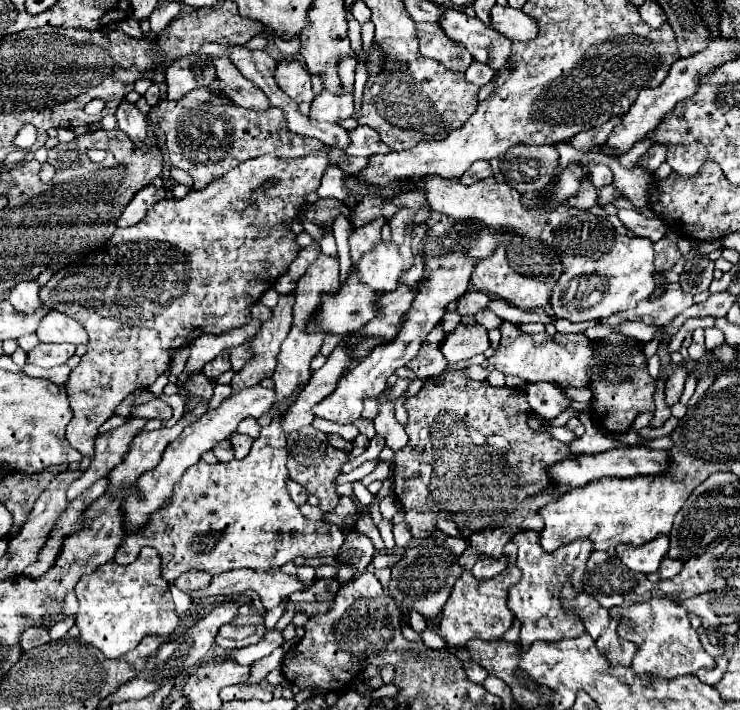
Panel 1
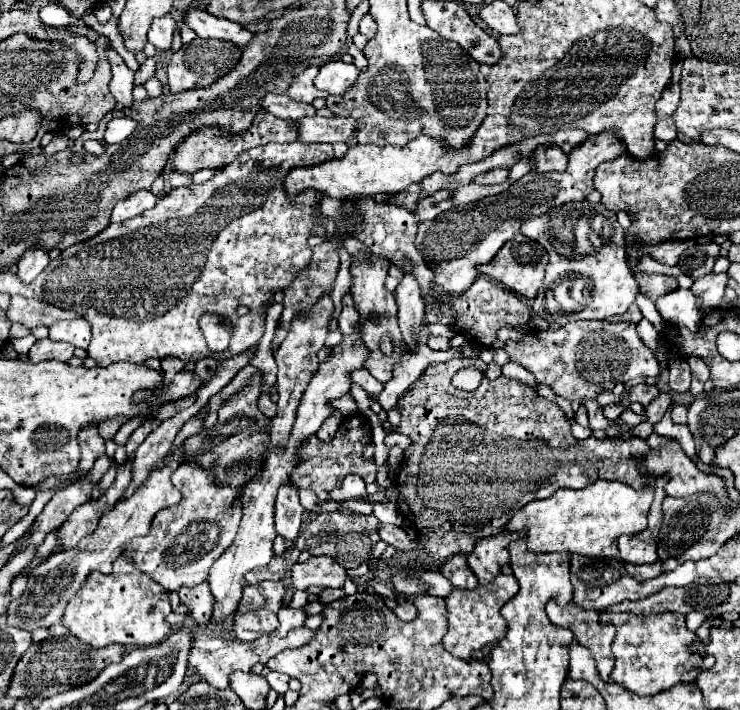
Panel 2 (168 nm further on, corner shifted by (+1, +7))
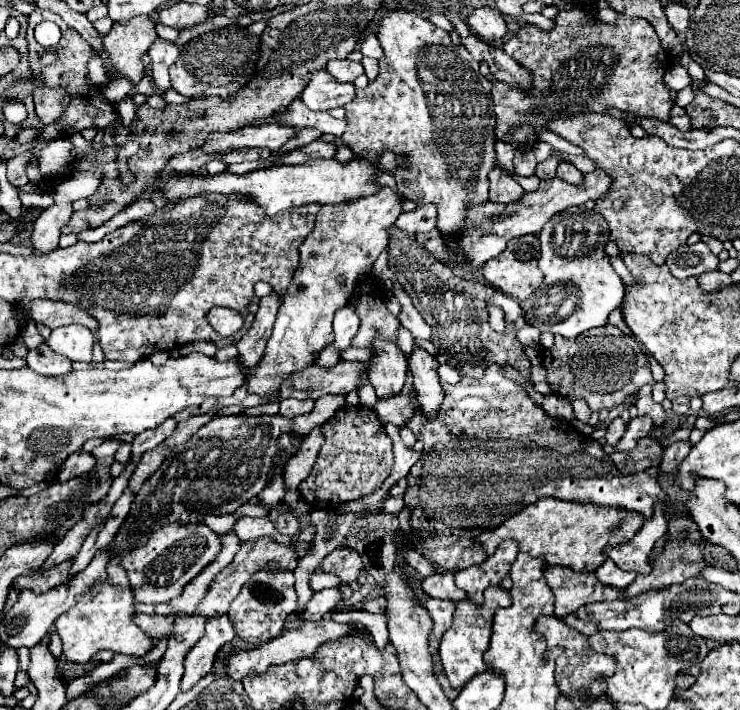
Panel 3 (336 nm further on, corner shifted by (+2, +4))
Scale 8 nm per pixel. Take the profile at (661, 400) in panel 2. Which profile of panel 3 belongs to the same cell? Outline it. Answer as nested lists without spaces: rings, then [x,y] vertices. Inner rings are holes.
[[[648,415],[632,419],[632,421],[628,423],[628,427],[626,427],[624,437],[614,445],[614,449],[616,449],[616,451],[630,451],[630,449],[634,449],[636,443],[638,443],[638,439],[646,437],[652,429],[654,429],[654,425],[652,425],[652,419],[650,419]]]

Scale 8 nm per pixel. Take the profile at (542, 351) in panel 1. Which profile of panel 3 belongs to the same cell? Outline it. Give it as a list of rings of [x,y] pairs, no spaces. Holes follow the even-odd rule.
[[[610,323],[586,331],[574,341],[566,341],[564,337],[556,335],[556,357],[544,357],[542,365],[548,369],[546,379],[554,393],[570,401],[584,399],[596,413],[602,409],[614,409],[626,401],[636,405],[638,389],[642,385],[656,383],[650,373],[644,345],[634,335],[626,335]]]

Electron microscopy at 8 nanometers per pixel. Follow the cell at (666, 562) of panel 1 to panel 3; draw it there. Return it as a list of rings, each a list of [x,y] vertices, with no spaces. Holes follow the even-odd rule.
[[[606,559],[598,569],[596,569],[596,579],[600,579],[600,583],[608,585],[608,587],[616,587],[616,589],[624,589],[626,585],[630,585],[634,581],[636,573],[628,573],[628,571],[620,571],[612,559]]]

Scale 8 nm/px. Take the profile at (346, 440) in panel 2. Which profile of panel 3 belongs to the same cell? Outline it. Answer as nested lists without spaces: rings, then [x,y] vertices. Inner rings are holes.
[[[344,405],[322,425],[324,445],[310,471],[310,477],[298,485],[302,499],[312,509],[334,509],[342,503],[364,499],[382,487],[394,465],[392,439],[386,435],[374,409],[364,405]]]

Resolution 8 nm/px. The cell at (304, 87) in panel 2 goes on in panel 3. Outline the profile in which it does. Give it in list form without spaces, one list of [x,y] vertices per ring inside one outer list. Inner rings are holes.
[[[314,71],[308,87],[302,93],[302,103],[312,111],[330,111],[344,107],[356,97],[354,83],[340,83],[328,71]]]

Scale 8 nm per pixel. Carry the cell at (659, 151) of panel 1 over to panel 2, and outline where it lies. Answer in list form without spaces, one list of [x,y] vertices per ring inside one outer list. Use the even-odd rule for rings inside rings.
[[[665,118],[665,120],[657,120],[655,124],[655,132],[653,132],[653,138],[655,140],[665,140],[665,142],[673,142],[677,138],[677,130],[675,130],[675,124],[671,118]]]

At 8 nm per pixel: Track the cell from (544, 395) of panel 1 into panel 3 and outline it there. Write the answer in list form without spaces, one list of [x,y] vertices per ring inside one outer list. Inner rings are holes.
[[[616,417],[616,419],[614,419],[610,425],[608,425],[608,433],[606,433],[608,445],[614,445],[614,443],[618,443],[618,441],[622,439],[624,431],[626,431],[626,423],[624,423],[620,417]]]

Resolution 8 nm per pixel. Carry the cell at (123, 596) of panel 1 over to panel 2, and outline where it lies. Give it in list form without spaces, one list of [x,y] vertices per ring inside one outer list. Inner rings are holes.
[[[121,554],[115,560],[111,576],[103,576],[101,572],[89,574],[89,580],[79,588],[77,596],[69,600],[63,624],[73,636],[93,648],[105,648],[115,642],[123,646],[155,646],[173,630],[165,622],[169,612],[169,592],[155,580],[149,580],[145,572],[137,572],[133,560]]]

